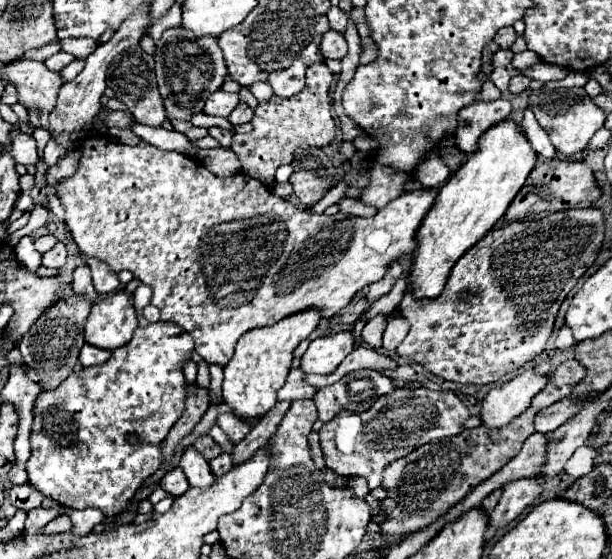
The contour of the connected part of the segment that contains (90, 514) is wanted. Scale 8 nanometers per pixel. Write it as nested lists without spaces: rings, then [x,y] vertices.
[[[91,507],[89,509],[81,509],[81,511],[67,509],[67,515],[73,521],[73,531],[71,531],[73,535],[87,535],[87,533],[93,531],[93,527],[97,523],[101,523],[105,519],[103,511],[97,511],[97,509],[91,509]]]

